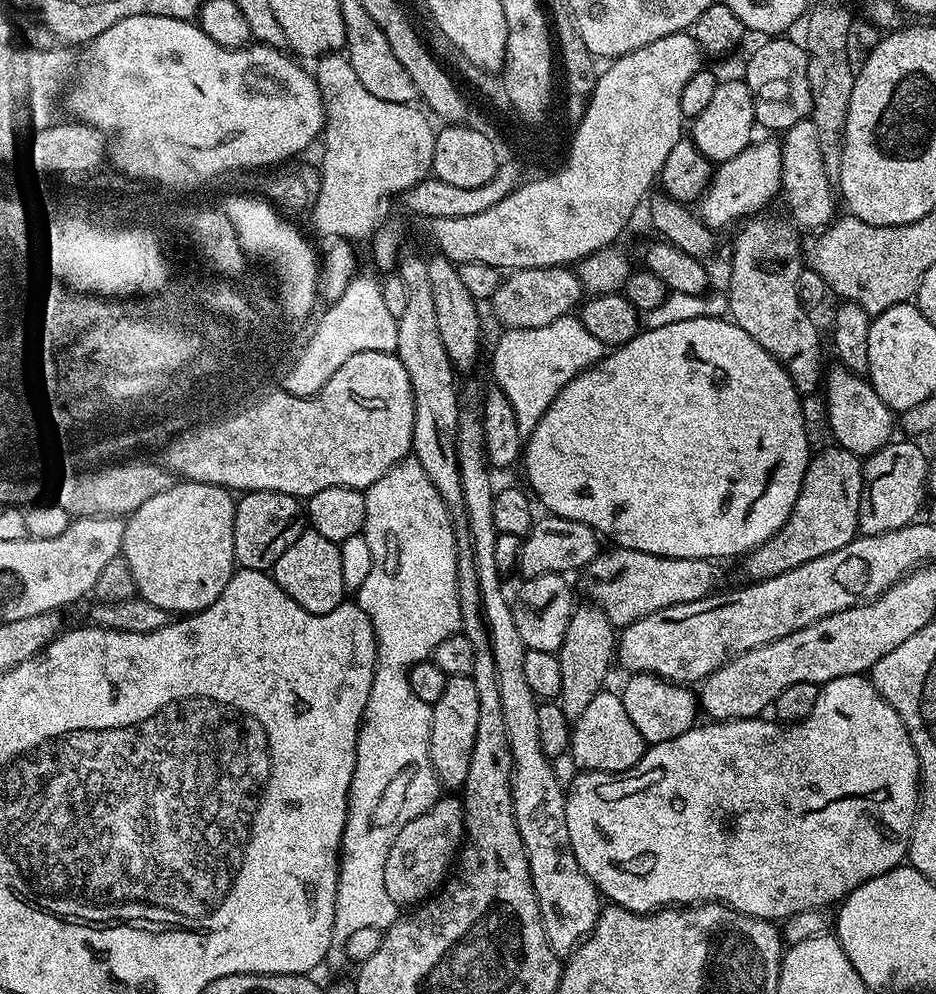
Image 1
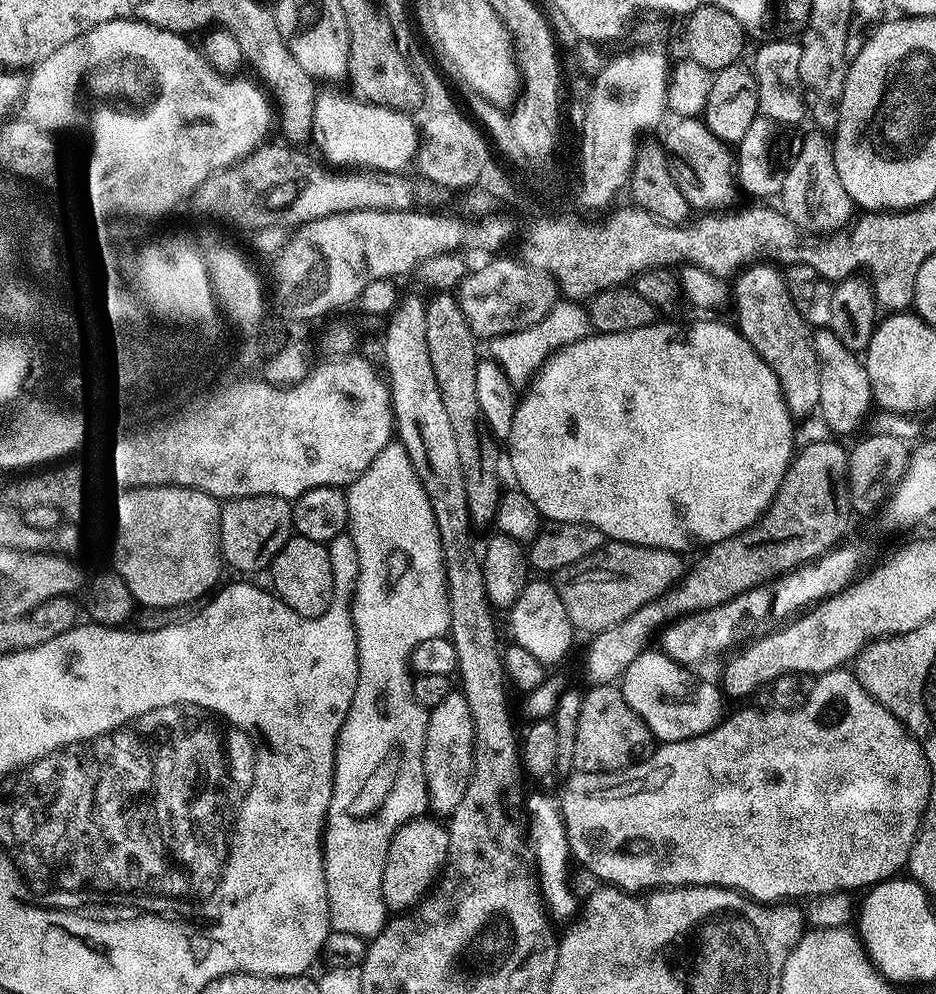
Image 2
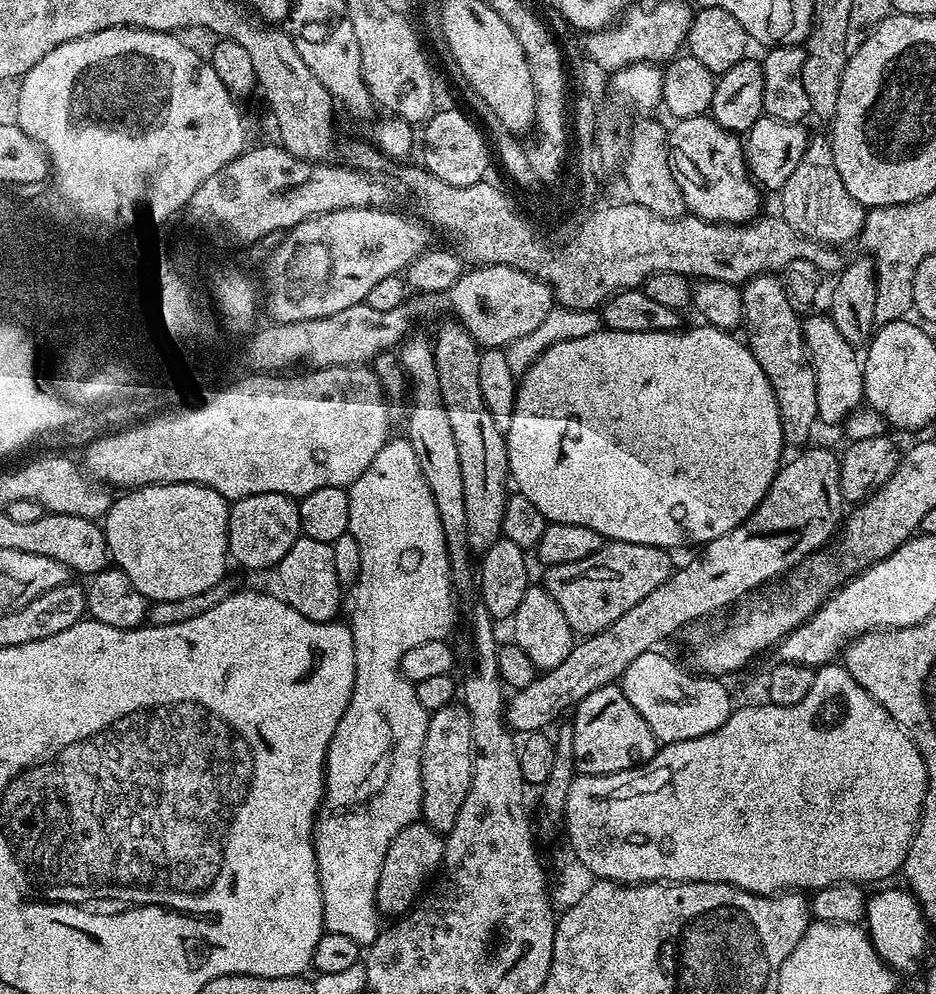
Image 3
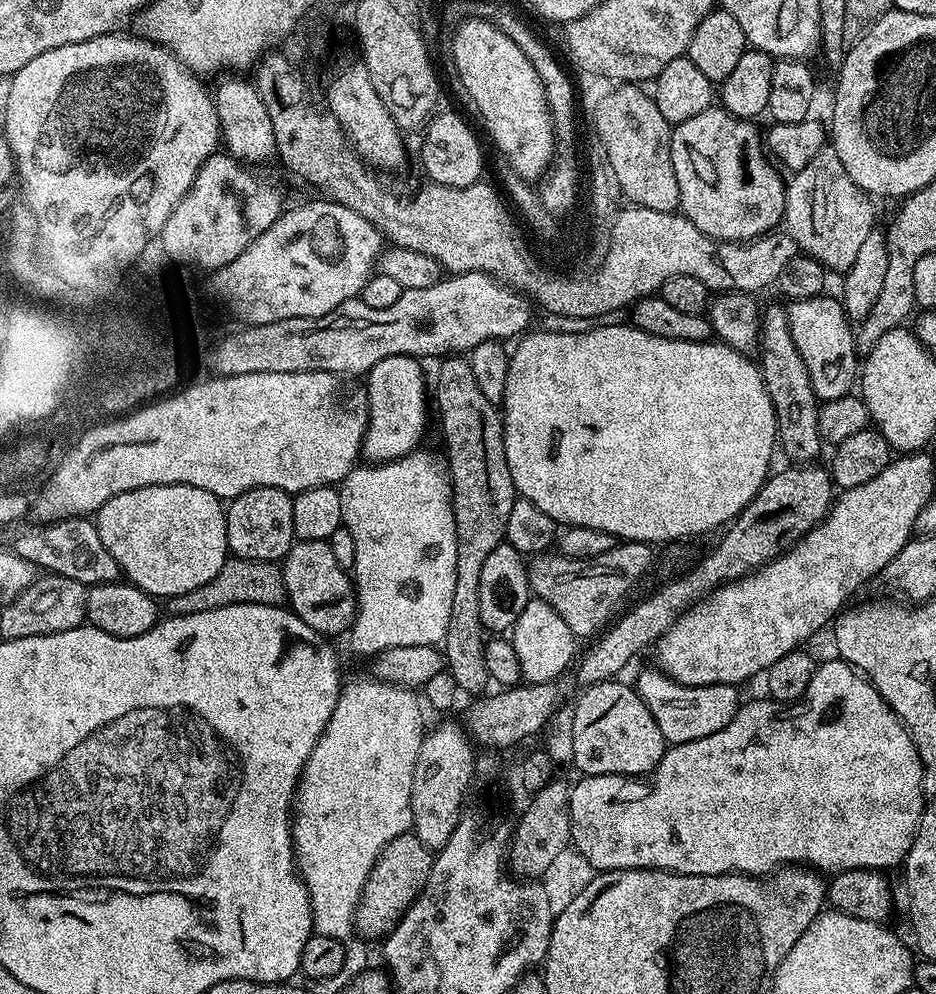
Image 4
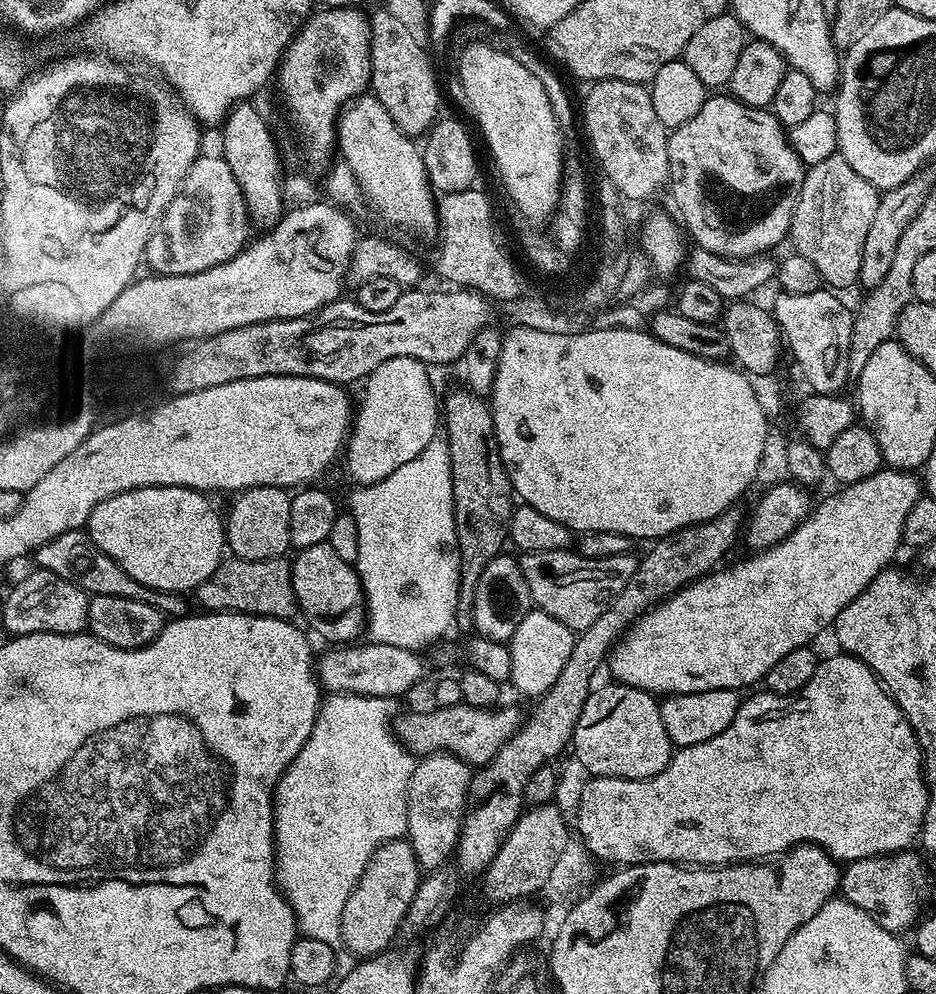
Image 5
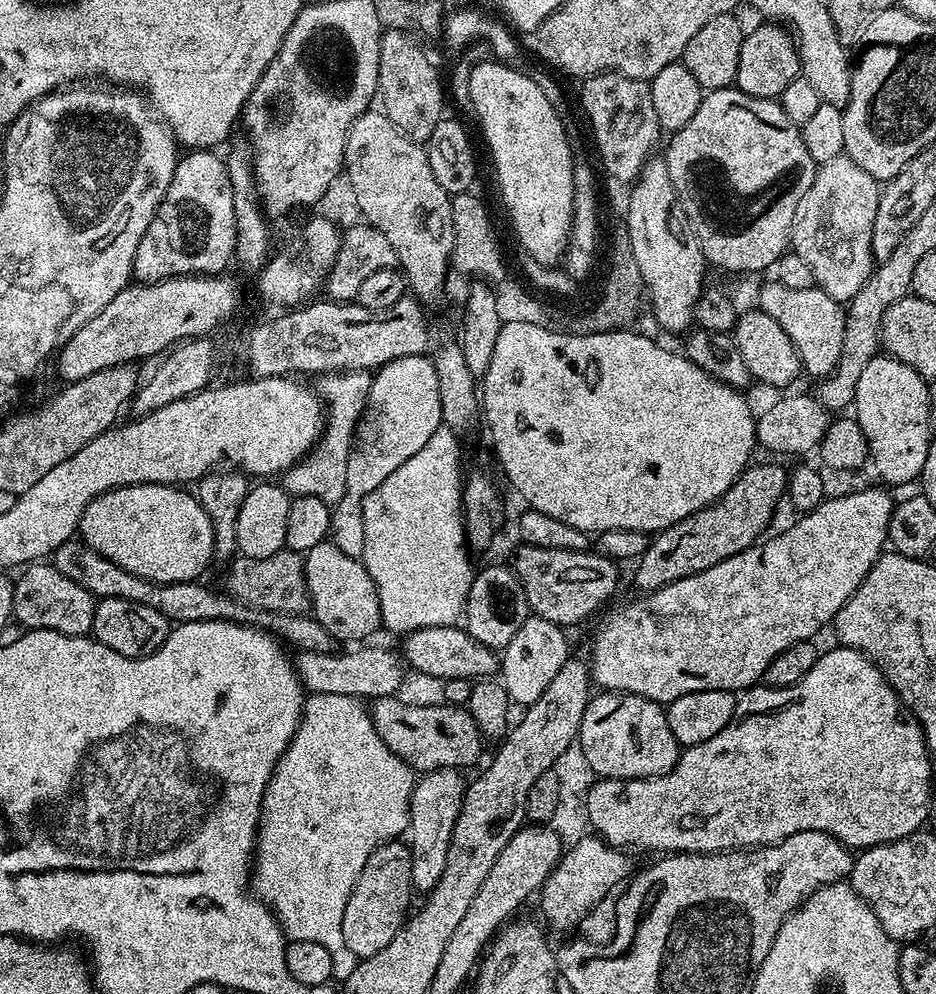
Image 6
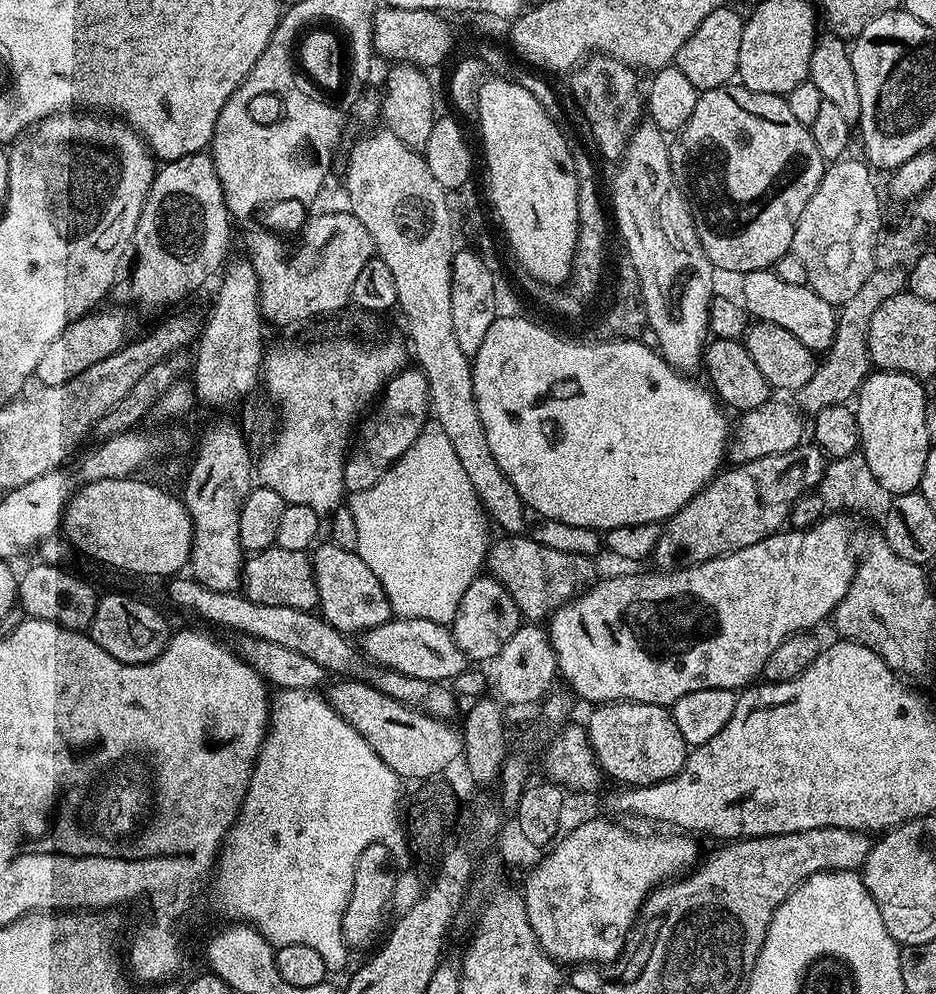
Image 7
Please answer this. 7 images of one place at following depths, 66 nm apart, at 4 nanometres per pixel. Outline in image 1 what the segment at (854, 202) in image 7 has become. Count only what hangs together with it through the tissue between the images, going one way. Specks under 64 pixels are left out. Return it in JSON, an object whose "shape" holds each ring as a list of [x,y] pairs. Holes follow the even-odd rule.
{"shape":[[[810,118],[794,122],[794,126],[790,126],[787,132],[783,133],[780,149],[782,196],[788,199],[788,206],[792,210],[791,219],[800,226],[805,224],[808,228],[816,228],[815,230],[823,229],[833,219],[832,211],[836,208],[837,197],[834,195],[833,184],[826,176],[822,146],[818,142],[818,126],[814,126]]]}

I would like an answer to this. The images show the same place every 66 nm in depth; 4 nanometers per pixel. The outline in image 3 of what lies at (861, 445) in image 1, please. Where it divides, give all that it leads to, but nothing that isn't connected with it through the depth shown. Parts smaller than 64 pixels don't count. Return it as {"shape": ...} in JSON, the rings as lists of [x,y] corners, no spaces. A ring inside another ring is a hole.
{"shape":[[[809,315],[803,321],[804,345],[808,347],[808,359],[816,372],[816,393],[818,394],[819,423],[839,425],[853,409],[861,407],[864,400],[864,369],[858,359],[857,349],[834,326],[831,315]]]}

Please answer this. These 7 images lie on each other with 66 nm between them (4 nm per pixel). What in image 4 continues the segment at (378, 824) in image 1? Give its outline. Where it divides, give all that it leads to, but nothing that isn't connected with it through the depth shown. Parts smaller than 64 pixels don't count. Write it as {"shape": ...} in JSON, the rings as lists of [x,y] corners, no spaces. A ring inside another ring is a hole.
{"shape":[[[416,450],[411,455],[398,457],[388,463],[373,463],[371,466],[357,466],[348,473],[348,477],[342,481],[339,489],[342,498],[343,527],[348,528],[354,538],[354,547],[357,556],[350,569],[354,577],[356,590],[356,620],[350,629],[352,636],[352,648],[360,656],[367,658],[376,657],[379,652],[385,652],[387,648],[394,646],[410,646],[411,644],[439,645],[446,634],[446,626],[450,626],[450,602],[454,602],[454,582],[456,581],[456,523],[452,513],[452,489],[450,480],[443,471],[440,472],[428,461],[428,456],[423,450]],[[367,679],[341,687],[338,706],[334,706],[334,714],[318,738],[300,783],[296,785],[292,813],[292,846],[297,869],[310,898],[315,935],[338,938],[345,946],[351,945],[356,936],[356,907],[380,850],[412,827],[410,798],[414,766],[426,735],[425,709],[413,689]]]}

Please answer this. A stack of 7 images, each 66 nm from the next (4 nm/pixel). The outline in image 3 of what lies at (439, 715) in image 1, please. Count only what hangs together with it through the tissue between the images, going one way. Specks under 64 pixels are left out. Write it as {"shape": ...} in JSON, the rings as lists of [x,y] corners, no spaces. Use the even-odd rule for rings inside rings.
{"shape":[[[463,703],[447,704],[442,706],[442,710],[429,715],[420,769],[422,770],[420,814],[423,823],[430,825],[435,832],[447,834],[454,826],[454,822],[458,822],[458,810],[462,810],[462,802],[466,802],[466,794],[472,781],[470,714],[464,709]]]}

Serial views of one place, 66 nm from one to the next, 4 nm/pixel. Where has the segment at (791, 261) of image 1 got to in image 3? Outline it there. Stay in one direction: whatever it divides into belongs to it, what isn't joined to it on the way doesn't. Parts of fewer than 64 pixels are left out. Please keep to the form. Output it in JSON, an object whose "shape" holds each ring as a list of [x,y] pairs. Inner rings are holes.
{"shape":[[[772,274],[755,276],[745,283],[742,288],[742,302],[743,327],[748,328],[746,343],[774,390],[785,445],[792,447],[793,444],[796,450],[803,449],[812,436],[812,427],[817,427],[818,424],[818,394],[816,372],[808,359],[808,347],[804,345],[801,317],[794,306],[790,306],[790,301],[782,290],[782,282]]]}

